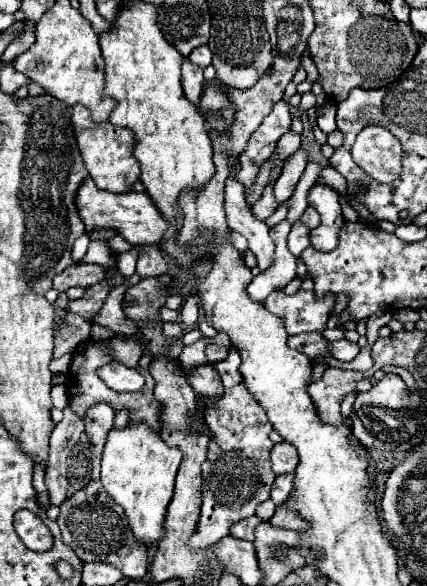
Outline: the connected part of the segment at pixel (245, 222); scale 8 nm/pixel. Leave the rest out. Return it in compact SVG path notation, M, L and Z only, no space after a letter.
M233 156L231 172L225 182L225 212L227 212L227 224L231 230L243 234L249 240L249 250L257 256L257 266L261 270L269 268L273 262L275 244L269 236L269 228L265 222L257 220L245 200L245 188L237 182L235 174L239 172L239 160Z

